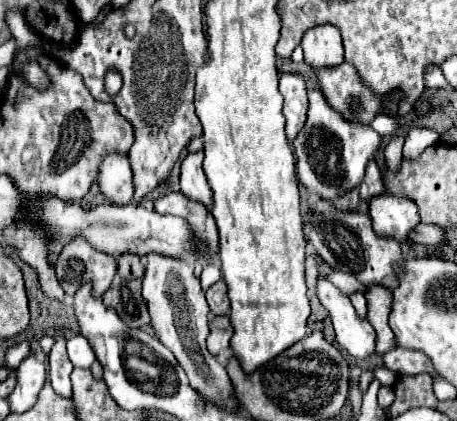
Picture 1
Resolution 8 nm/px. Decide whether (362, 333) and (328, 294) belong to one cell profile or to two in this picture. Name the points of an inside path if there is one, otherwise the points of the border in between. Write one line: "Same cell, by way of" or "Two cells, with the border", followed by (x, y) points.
Same cell, by way of (339, 316)

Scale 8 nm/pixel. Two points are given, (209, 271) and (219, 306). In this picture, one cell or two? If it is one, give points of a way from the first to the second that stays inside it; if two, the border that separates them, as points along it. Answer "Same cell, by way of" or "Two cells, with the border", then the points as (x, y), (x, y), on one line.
Two cells, with the border (205, 291), (207, 291), (211, 286), (213, 286), (215, 282), (218, 282), (220, 279), (222, 279)

